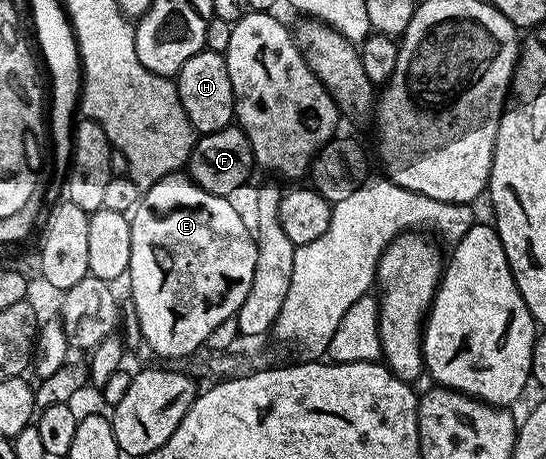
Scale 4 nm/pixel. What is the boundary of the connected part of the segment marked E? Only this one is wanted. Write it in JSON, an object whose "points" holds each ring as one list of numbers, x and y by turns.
{"points":[[183,173,167,175,158,179,156,183,150,184,142,192,139,204,135,210,130,212,131,232,133,233,133,249,129,257,129,269,127,275,131,279,131,303,135,306,135,315,139,318,139,331,143,339,159,355,167,359,186,360,194,356,195,351,223,322,234,320,235,314,241,309,241,301,249,297,249,289,253,285,253,269,257,269,257,245,252,228,243,220,243,215,231,204,232,200,226,195,214,195,205,189,201,189,190,177]]}

